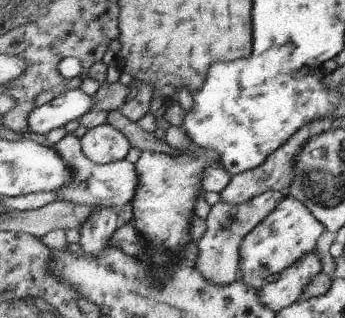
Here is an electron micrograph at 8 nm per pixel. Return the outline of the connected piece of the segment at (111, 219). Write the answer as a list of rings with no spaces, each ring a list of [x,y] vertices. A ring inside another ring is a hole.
[[[96,206],[81,226],[78,248],[86,254],[97,255],[111,245],[111,238],[118,228],[116,206]]]

